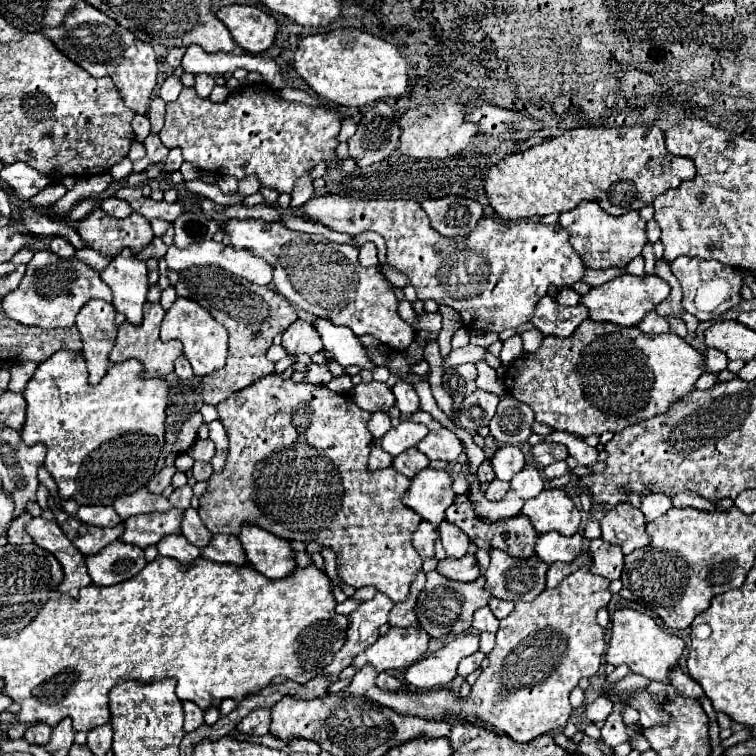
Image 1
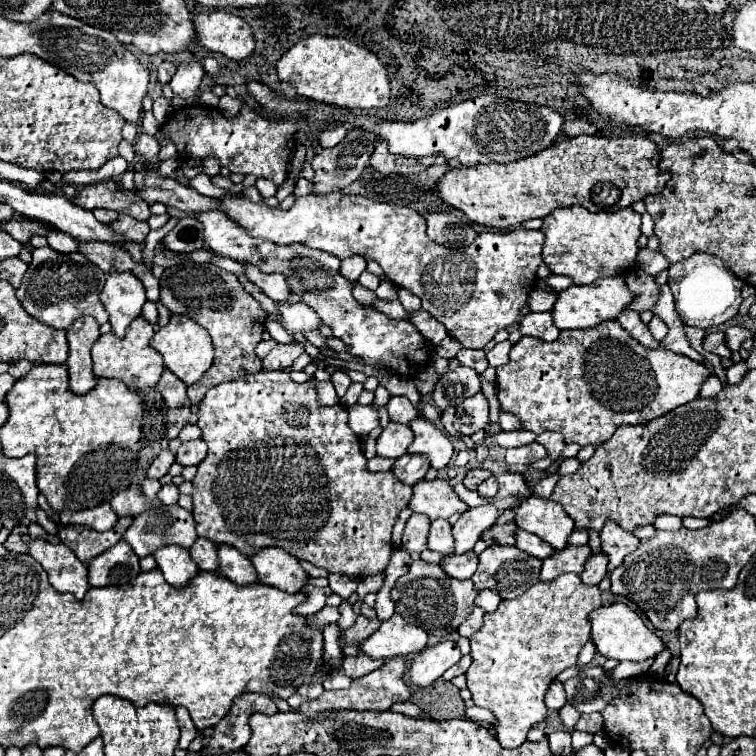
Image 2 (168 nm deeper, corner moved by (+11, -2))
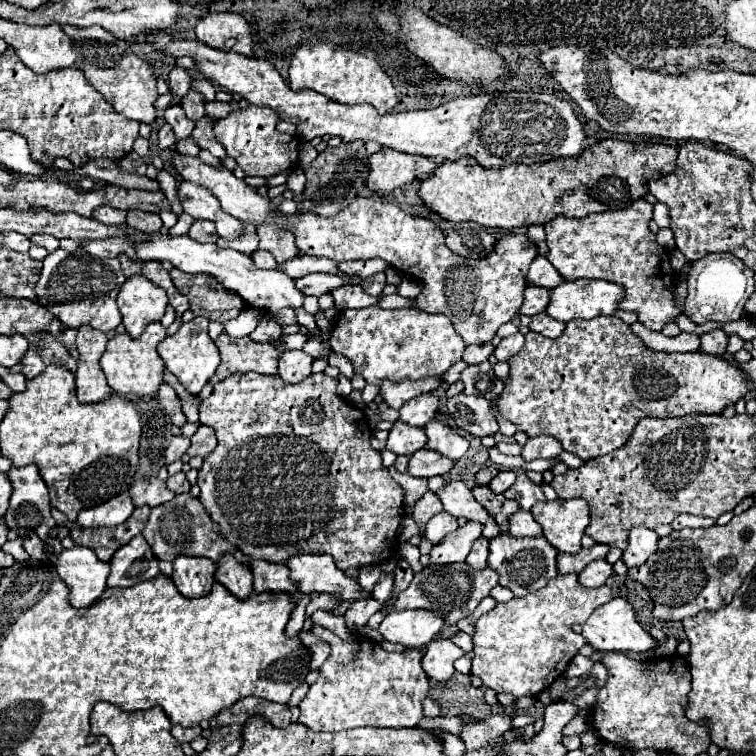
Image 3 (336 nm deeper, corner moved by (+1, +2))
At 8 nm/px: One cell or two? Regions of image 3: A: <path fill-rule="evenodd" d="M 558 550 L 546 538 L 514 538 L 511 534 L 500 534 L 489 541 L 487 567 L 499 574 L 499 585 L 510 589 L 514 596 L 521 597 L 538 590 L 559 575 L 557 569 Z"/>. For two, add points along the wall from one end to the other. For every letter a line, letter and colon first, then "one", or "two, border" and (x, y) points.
A: one

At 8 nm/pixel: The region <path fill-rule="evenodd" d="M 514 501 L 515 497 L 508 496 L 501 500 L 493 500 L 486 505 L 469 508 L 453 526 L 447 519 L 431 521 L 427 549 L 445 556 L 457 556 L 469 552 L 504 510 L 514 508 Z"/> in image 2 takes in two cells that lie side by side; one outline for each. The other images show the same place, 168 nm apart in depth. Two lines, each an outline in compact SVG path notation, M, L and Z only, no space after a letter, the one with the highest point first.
M508 496L486 505L469 508L467 512L462 513L452 526L454 550L446 556L457 556L472 550L474 544L481 540L482 534L494 525L500 514L507 508L514 508L514 501L515 497Z
M447 519L431 521L427 539L427 549L445 556L454 550L452 526Z

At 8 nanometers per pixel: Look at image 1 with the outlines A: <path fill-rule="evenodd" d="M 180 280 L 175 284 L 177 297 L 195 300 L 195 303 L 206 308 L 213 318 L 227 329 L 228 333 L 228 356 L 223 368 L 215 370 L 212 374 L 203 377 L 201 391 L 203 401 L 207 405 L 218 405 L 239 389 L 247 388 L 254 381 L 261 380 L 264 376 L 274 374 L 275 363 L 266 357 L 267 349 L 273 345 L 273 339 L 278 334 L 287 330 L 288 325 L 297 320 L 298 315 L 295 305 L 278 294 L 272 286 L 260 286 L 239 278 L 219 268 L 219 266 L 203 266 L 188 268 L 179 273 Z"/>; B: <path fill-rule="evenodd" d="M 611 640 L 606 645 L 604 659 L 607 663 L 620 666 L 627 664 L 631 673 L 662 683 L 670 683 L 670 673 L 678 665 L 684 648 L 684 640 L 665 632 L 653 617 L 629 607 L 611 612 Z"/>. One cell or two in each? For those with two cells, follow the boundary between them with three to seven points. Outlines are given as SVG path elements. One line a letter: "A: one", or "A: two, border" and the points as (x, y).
A: one
B: one

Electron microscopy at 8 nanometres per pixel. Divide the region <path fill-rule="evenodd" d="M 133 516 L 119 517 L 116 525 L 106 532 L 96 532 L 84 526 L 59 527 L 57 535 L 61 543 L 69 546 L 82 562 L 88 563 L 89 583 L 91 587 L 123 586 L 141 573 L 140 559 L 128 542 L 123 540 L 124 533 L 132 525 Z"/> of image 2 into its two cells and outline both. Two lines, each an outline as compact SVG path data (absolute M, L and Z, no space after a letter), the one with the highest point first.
M133 516L119 517L116 525L106 532L96 532L84 526L59 527L57 535L61 543L69 546L82 562L90 563L93 558L106 552L123 539L124 533L132 525Z
M120 540L88 563L90 586L104 588L128 584L141 573L140 559L128 542Z

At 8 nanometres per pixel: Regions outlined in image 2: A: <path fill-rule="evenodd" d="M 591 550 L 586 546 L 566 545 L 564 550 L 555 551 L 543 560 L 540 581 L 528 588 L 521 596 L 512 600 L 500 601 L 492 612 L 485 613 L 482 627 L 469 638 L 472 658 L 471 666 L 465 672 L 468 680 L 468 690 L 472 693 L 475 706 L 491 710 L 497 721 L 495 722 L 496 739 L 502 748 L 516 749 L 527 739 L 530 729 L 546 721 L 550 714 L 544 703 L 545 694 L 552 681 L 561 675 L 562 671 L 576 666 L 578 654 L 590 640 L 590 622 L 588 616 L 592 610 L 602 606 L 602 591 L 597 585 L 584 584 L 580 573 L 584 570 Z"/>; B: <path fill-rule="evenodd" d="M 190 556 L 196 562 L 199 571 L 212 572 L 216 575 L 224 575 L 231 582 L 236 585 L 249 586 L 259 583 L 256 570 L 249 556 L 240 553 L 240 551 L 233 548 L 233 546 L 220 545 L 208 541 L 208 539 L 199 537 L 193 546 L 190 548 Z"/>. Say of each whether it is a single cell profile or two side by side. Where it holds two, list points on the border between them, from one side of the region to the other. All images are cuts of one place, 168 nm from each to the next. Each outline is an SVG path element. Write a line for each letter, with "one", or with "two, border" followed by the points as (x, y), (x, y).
A: two, border (579, 575), (577, 573), (565, 572), (550, 581), (540, 581)
B: two, border (217, 547), (216, 557), (221, 574)

